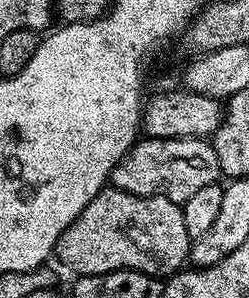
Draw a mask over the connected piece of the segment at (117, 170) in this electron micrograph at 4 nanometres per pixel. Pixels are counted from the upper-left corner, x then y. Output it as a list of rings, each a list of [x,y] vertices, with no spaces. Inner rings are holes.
[[[142,137],[110,172],[109,182],[133,195],[166,195],[172,202],[184,204],[197,190],[219,179],[218,158],[207,140]]]

